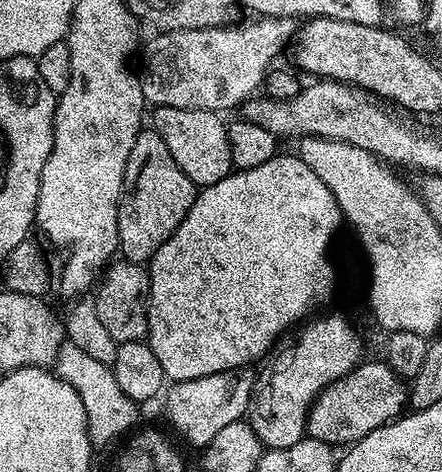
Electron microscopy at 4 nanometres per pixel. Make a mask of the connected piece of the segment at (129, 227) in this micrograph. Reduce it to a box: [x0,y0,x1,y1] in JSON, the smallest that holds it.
[117,129,198,264]

